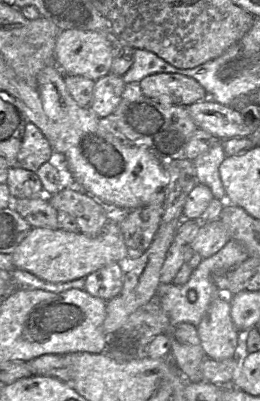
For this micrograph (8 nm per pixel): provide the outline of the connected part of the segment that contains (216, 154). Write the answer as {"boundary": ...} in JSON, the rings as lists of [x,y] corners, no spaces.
{"boundary":[[[221,142],[192,161],[198,183],[209,187],[214,198],[226,201],[226,192],[219,175],[219,166],[225,157]]]}

